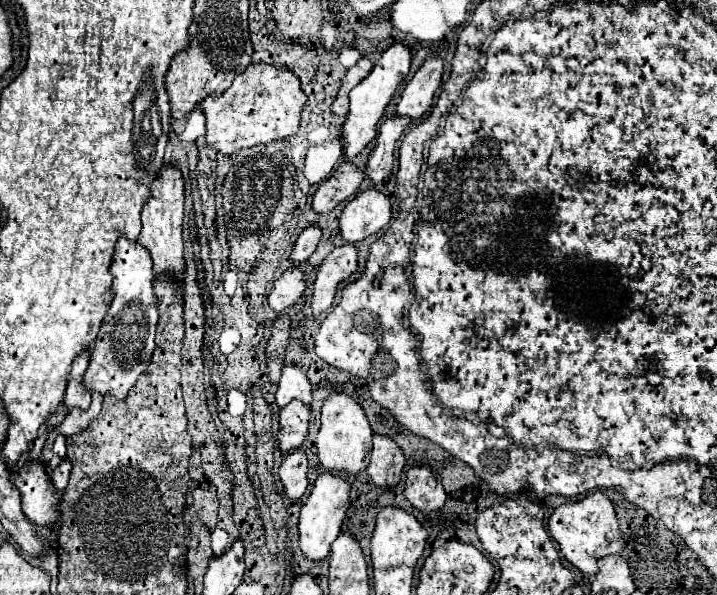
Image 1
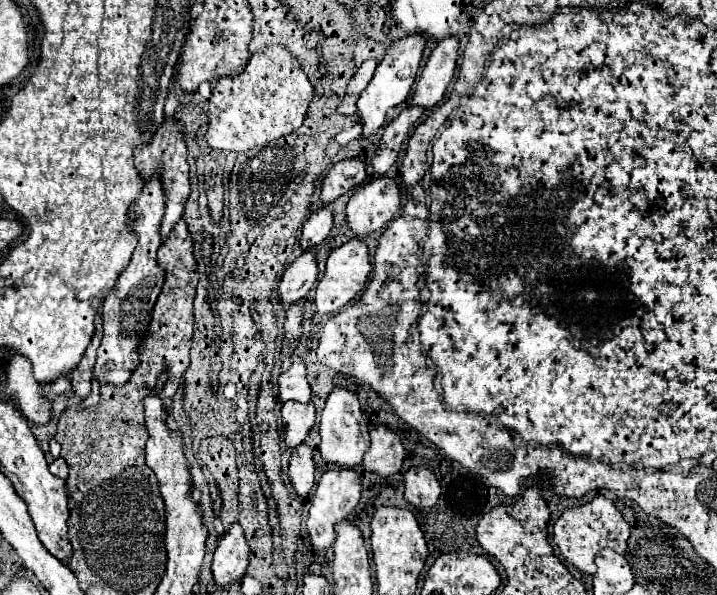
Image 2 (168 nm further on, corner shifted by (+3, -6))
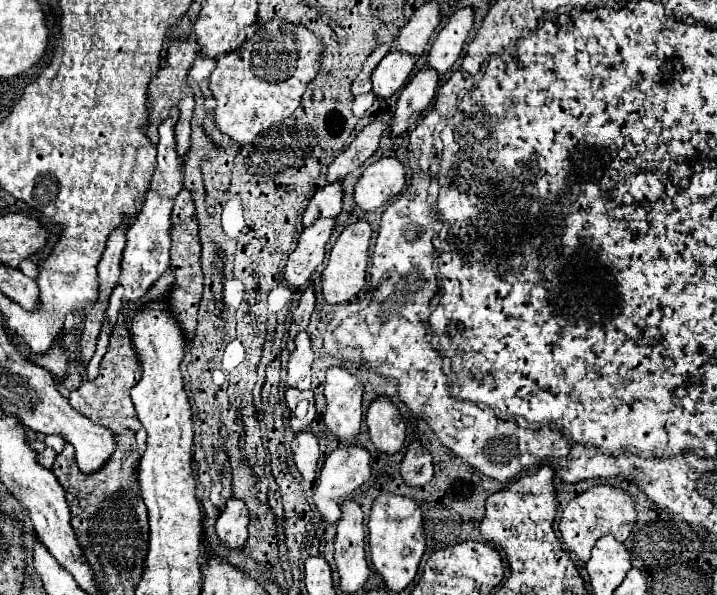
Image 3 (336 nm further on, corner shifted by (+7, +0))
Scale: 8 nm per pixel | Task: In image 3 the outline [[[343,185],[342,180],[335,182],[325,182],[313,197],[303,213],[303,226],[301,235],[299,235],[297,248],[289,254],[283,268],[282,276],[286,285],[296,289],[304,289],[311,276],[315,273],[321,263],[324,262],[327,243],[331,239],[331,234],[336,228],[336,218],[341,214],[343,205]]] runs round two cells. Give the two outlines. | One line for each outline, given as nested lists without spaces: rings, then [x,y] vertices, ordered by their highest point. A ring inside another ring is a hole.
[[[342,180],[325,182],[313,197],[303,213],[303,226],[309,227],[314,221],[321,218],[337,218],[343,205]]]
[[[321,218],[299,235],[297,248],[289,254],[282,276],[286,285],[304,289],[311,276],[324,262],[327,243],[336,228],[336,218]]]

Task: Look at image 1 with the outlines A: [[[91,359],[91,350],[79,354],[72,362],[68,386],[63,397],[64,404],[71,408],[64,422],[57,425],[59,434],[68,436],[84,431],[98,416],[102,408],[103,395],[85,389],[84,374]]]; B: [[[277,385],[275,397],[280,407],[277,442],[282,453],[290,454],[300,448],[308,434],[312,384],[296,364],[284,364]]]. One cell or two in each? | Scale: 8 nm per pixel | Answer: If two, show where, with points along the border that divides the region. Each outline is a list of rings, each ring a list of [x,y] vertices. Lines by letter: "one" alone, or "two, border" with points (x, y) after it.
A: two, border (91, 392), (90, 402), (86, 408), (79, 406), (71, 408)
B: two, border (309, 406), (301, 400), (292, 399), (280, 408)

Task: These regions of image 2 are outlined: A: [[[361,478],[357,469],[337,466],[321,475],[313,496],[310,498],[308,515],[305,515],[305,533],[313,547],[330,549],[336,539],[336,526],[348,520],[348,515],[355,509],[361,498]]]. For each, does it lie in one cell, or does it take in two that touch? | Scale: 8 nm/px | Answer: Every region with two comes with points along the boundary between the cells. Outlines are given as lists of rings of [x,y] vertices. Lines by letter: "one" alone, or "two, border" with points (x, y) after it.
A: one

